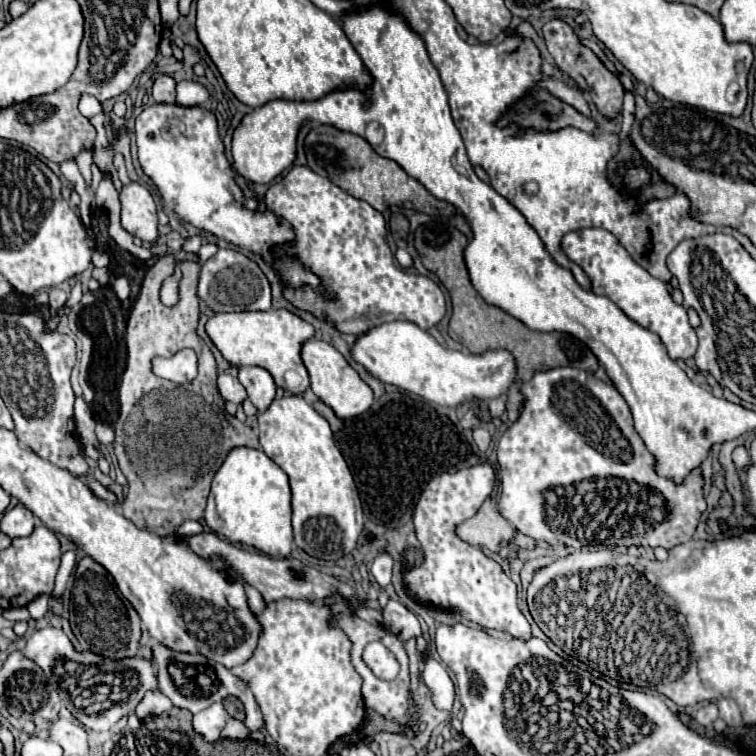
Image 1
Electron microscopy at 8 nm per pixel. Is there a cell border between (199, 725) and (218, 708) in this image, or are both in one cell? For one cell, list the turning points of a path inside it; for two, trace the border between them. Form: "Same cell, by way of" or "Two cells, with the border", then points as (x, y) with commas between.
Same cell, by way of (212, 722)

